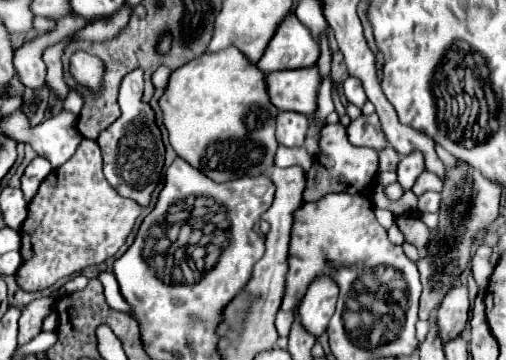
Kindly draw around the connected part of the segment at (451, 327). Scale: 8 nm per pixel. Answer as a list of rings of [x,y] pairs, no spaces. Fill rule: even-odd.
[[[464,284],[454,286],[454,290],[450,290],[450,294],[442,300],[442,304],[436,312],[438,336],[440,336],[442,344],[458,338],[466,330],[468,308],[470,308],[470,300],[468,300],[466,286]]]

